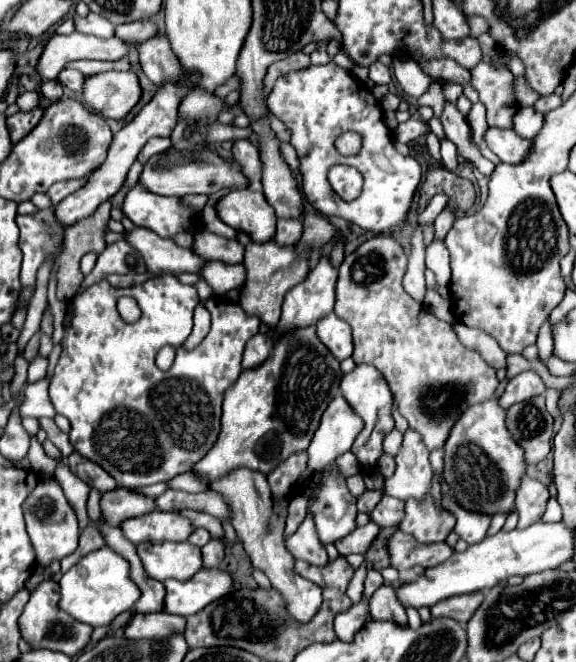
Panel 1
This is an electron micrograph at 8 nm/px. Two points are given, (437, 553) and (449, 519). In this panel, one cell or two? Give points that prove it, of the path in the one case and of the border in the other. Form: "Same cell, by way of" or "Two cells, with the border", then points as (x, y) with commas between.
Two cells, with the border (397, 528), (401, 529), (402, 531), (405, 531), (407, 534), (410, 534), (411, 536), (414, 536), (419, 542), (422, 542), (423, 544), (445, 543)

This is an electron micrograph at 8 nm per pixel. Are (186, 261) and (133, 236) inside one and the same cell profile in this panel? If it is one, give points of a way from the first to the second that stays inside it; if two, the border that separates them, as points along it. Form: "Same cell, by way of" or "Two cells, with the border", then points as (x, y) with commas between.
Same cell, by way of (160, 254)

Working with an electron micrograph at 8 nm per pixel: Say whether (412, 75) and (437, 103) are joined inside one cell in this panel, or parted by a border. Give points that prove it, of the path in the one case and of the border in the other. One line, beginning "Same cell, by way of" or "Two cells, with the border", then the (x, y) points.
Two cells, with the border (416, 101), (427, 91), (427, 88), (429, 88), (429, 86), (433, 83), (433, 79)

